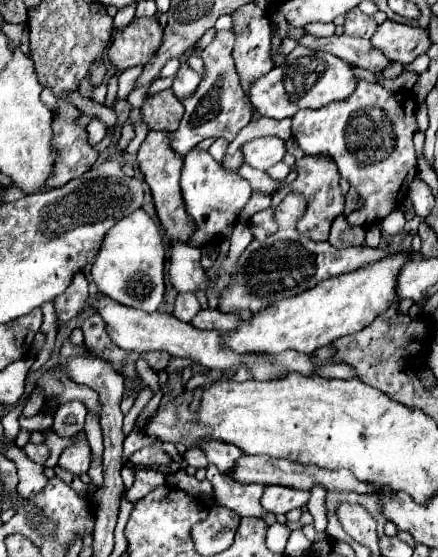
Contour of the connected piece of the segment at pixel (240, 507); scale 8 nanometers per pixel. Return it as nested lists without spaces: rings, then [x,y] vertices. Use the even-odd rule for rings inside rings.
[[[210,480],[214,484],[216,502],[234,510],[240,516],[256,516],[262,518],[266,510],[260,506],[262,484],[242,484],[236,480]]]

